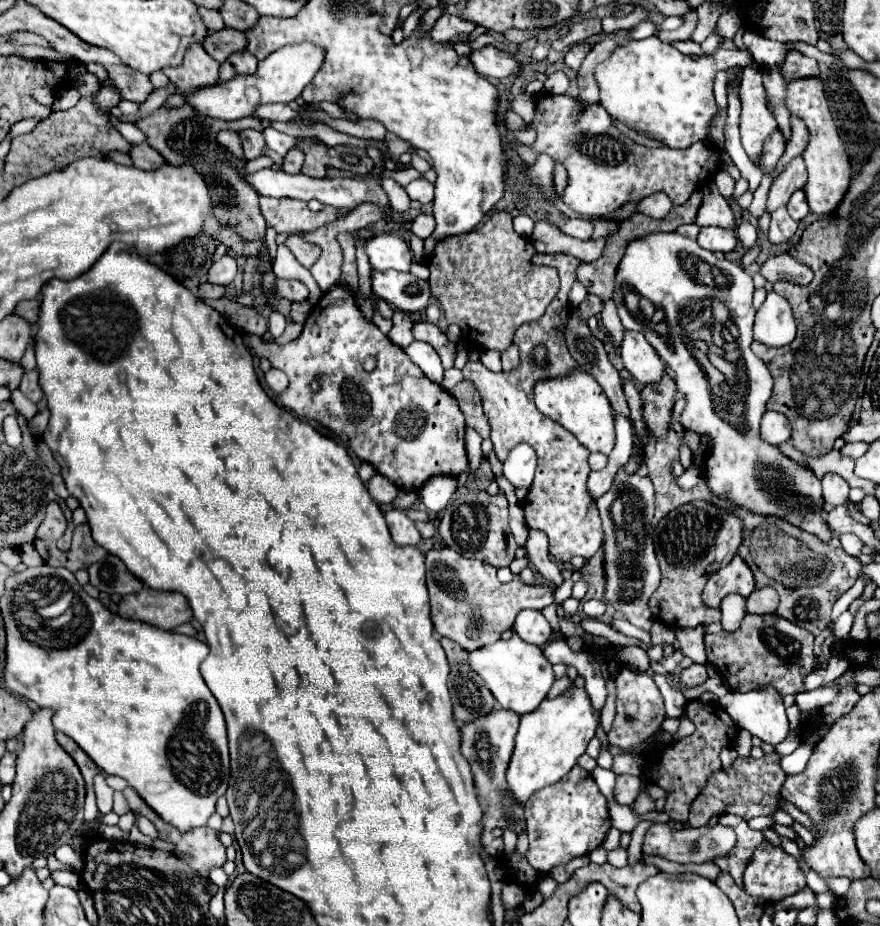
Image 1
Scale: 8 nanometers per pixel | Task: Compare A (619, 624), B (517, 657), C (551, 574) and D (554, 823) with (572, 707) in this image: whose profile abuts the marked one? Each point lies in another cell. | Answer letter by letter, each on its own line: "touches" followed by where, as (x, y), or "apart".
A: apart
B: touches (535, 709)
C: apart
D: touches (550, 784)

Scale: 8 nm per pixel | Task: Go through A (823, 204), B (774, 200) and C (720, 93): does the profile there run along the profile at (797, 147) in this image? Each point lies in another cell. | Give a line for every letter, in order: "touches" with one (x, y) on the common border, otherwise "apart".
A: touches (807, 130)
B: touches (784, 167)
C: apart

